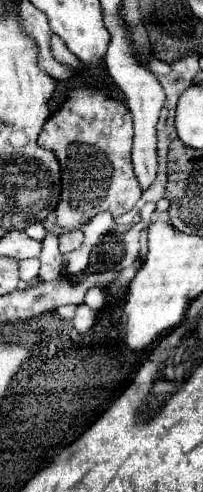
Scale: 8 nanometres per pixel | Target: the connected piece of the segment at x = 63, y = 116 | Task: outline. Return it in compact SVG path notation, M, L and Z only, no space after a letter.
M84 81L76 83L66 95L62 107L44 123L42 133L38 137L38 145L42 149L52 151L60 163L62 189L54 215L56 215L56 223L62 227L64 233L74 231L80 223L88 223L92 217L96 217L102 211L110 211L114 219L118 219L120 215L128 213L140 199L142 187L136 179L134 165L132 165L132 115L122 101L110 97L106 85L90 87Z

